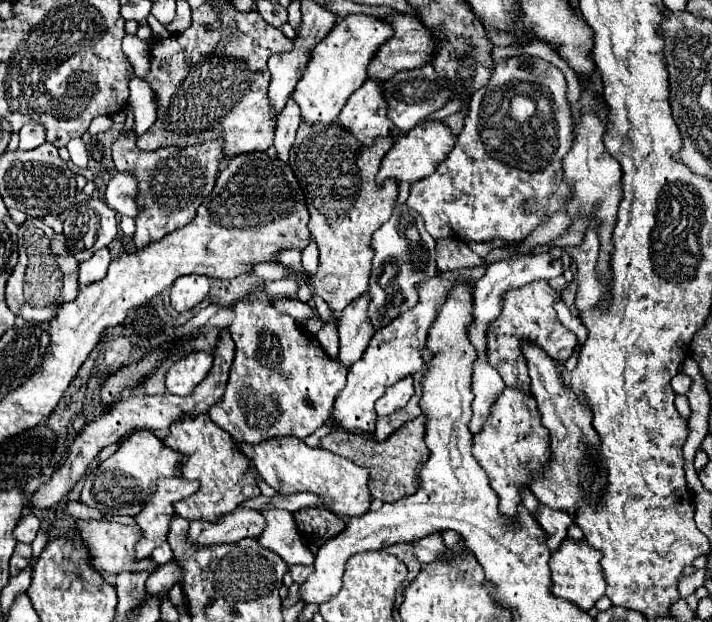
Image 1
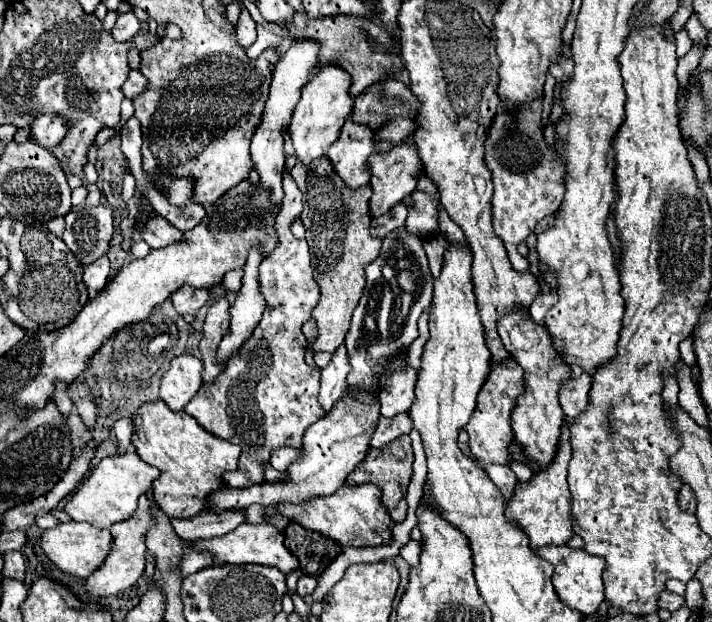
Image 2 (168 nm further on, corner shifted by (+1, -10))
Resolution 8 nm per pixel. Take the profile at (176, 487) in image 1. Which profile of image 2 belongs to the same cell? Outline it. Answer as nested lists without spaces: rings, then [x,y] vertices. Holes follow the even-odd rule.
[[[141,494],[137,512],[129,520],[123,520],[123,522],[111,526],[111,534],[113,534],[113,540],[115,540],[113,542],[113,552],[109,554],[105,564],[101,564],[101,568],[97,568],[97,572],[93,572],[93,576],[89,576],[87,582],[85,582],[91,596],[117,594],[117,592],[133,586],[137,582],[137,578],[143,574],[143,570],[145,570],[145,554],[147,554],[145,534],[147,534],[147,530],[151,526],[155,526],[155,520],[153,520],[153,516],[149,512],[151,506],[153,506],[153,500],[149,500],[147,494]]]

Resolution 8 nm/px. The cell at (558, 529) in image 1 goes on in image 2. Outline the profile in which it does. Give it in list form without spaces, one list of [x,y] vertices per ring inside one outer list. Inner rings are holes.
[[[565,422],[565,436],[561,438],[561,452],[553,460],[553,468],[533,474],[529,482],[517,482],[515,494],[507,504],[507,516],[517,522],[531,538],[531,548],[541,548],[547,544],[567,544],[573,536],[571,522],[571,492],[567,486],[567,464],[571,458],[569,444],[569,422]]]

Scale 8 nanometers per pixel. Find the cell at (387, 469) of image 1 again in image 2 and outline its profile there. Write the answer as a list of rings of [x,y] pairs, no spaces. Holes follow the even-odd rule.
[[[405,434],[405,436],[385,444],[381,450],[369,448],[365,460],[361,464],[357,464],[357,468],[347,476],[347,484],[365,484],[365,482],[377,484],[383,492],[381,500],[387,506],[393,522],[403,522],[405,514],[407,514],[405,492],[407,492],[411,476],[413,476],[413,448],[411,448],[411,438]]]

